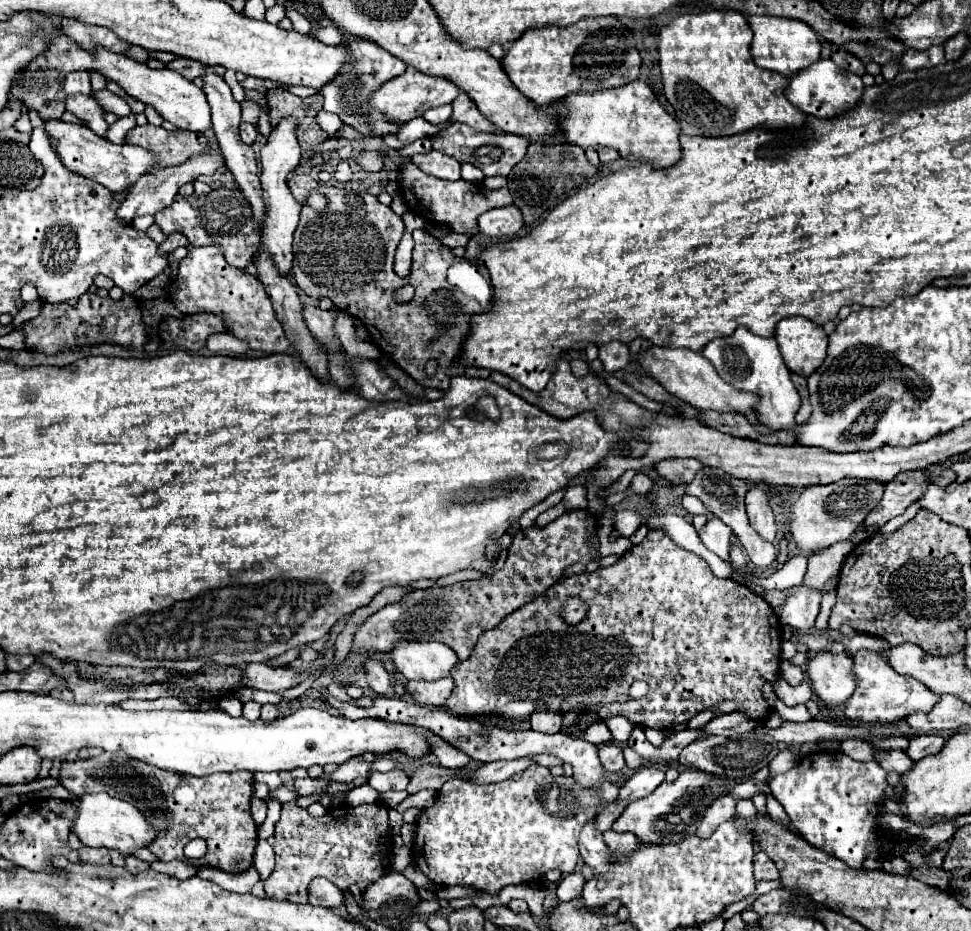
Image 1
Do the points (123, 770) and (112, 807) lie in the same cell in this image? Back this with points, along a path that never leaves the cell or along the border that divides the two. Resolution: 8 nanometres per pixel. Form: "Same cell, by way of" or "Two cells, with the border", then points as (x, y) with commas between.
Two cells, with the border (72, 795), (107, 792), (114, 798), (131, 802), (144, 815), (150, 826), (156, 829), (156, 838), (146, 847)

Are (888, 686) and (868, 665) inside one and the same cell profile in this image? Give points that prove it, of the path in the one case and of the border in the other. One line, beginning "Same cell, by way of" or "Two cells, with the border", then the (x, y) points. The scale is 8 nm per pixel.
Same cell, by way of (875, 676)

